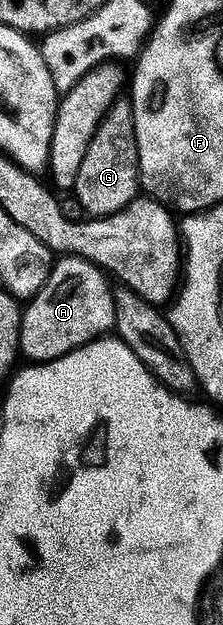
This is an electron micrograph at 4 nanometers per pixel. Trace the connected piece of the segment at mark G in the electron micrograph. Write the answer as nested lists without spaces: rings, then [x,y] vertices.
[[[119,98],[100,122],[72,192],[74,196],[78,195],[87,217],[111,216],[124,210],[133,200],[139,199],[141,178],[134,105],[129,99]]]

